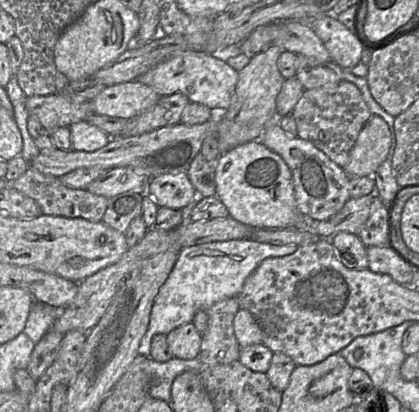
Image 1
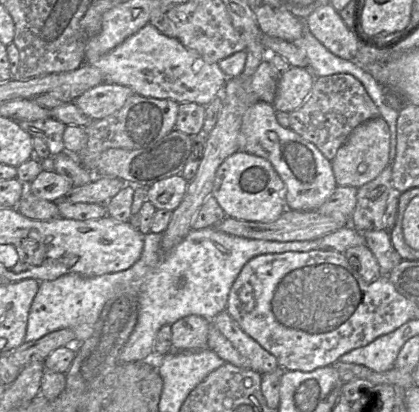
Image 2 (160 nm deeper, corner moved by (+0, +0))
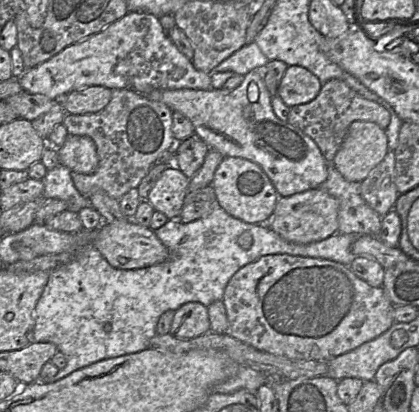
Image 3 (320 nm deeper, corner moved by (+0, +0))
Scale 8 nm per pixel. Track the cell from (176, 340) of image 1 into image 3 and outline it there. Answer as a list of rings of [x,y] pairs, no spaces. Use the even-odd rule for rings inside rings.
[[[189,302],[175,311],[170,334],[180,339],[193,339],[210,331],[208,307]]]

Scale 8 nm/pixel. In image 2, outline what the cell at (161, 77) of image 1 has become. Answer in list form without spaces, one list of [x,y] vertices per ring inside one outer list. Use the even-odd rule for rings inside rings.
[[[150,23],[91,65],[101,71],[105,82],[127,86],[134,94],[204,107],[222,91],[228,79],[218,63],[207,61],[177,38],[162,34]]]

